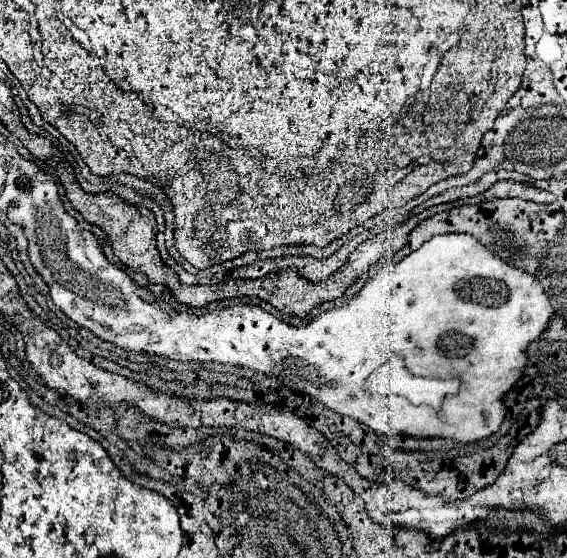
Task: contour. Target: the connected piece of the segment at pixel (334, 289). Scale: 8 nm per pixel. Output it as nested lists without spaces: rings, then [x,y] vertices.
[[[353,254],[349,258],[349,262],[335,274],[331,274],[327,280],[323,282],[309,282],[303,276],[299,276],[299,272],[295,272],[293,268],[273,274],[273,276],[265,276],[259,280],[249,280],[249,294],[255,298],[265,300],[267,304],[271,304],[273,308],[277,308],[283,314],[291,314],[291,316],[299,316],[305,318],[315,306],[329,302],[329,300],[337,300],[345,294],[345,290],[353,284]]]

